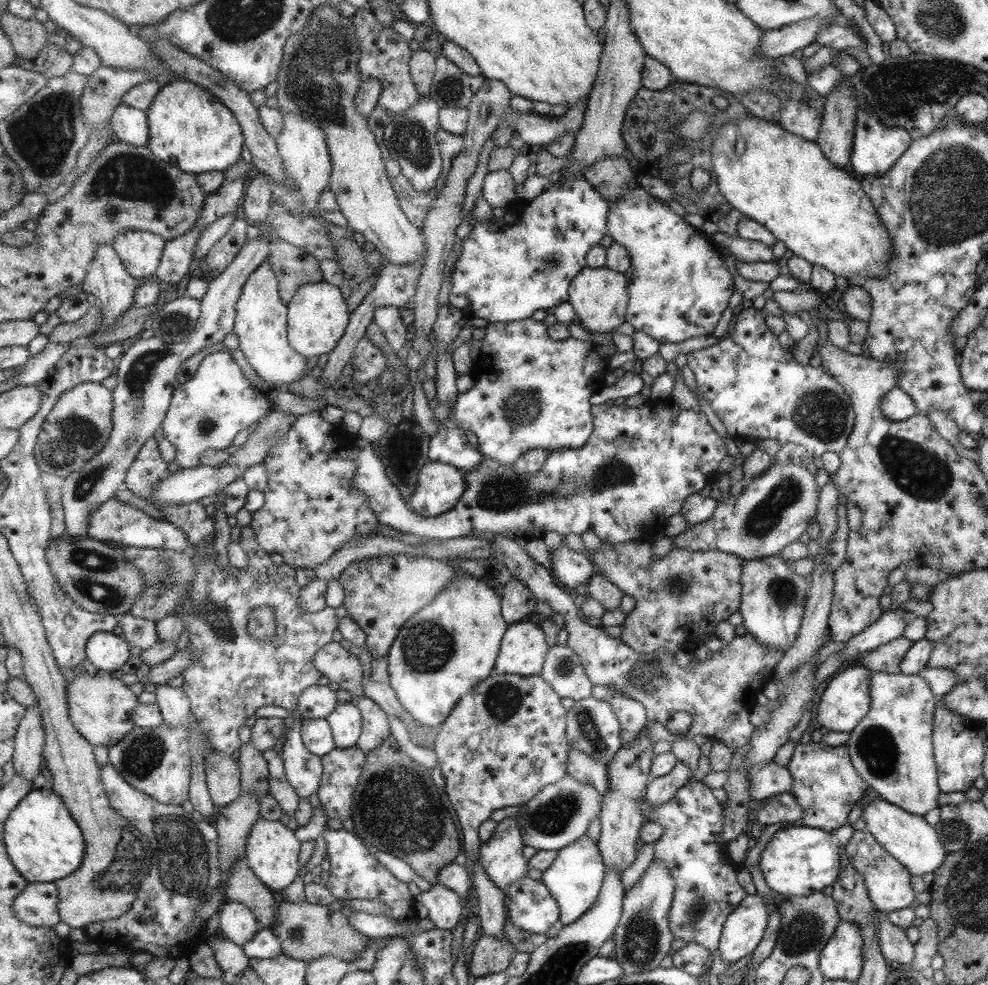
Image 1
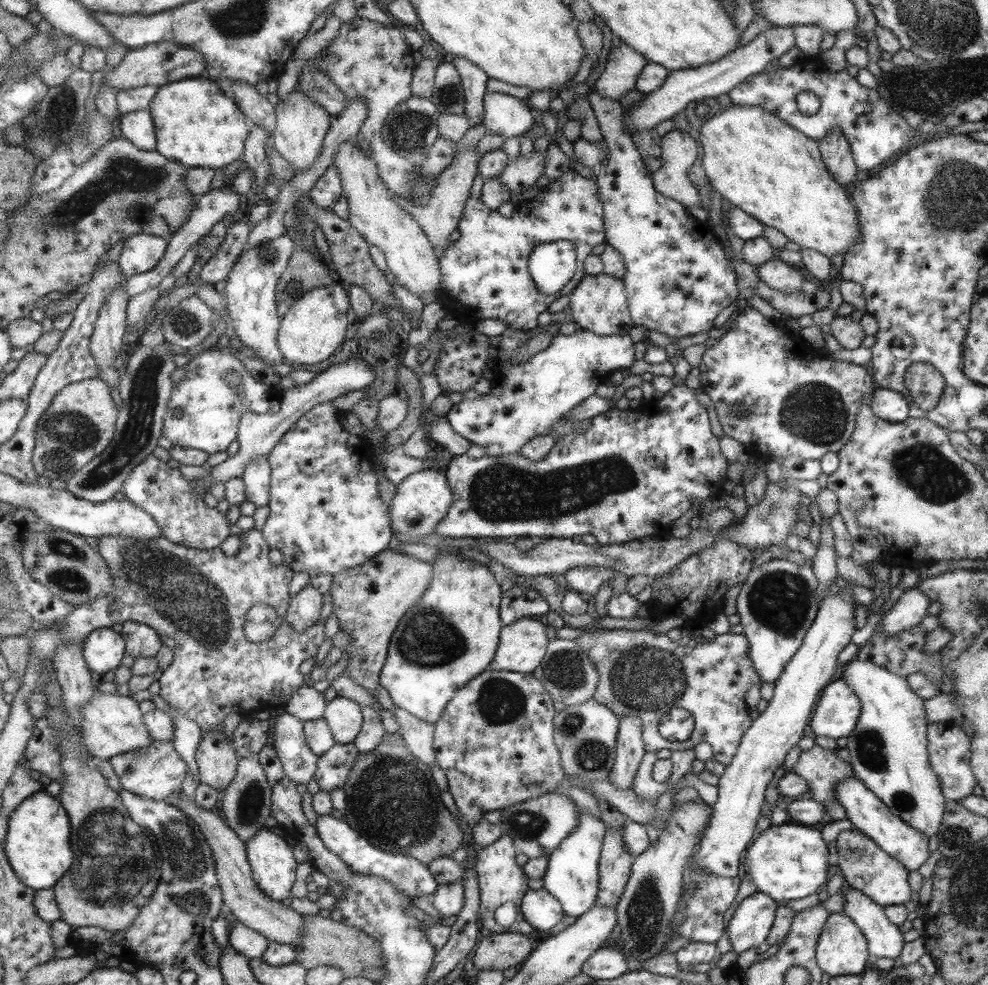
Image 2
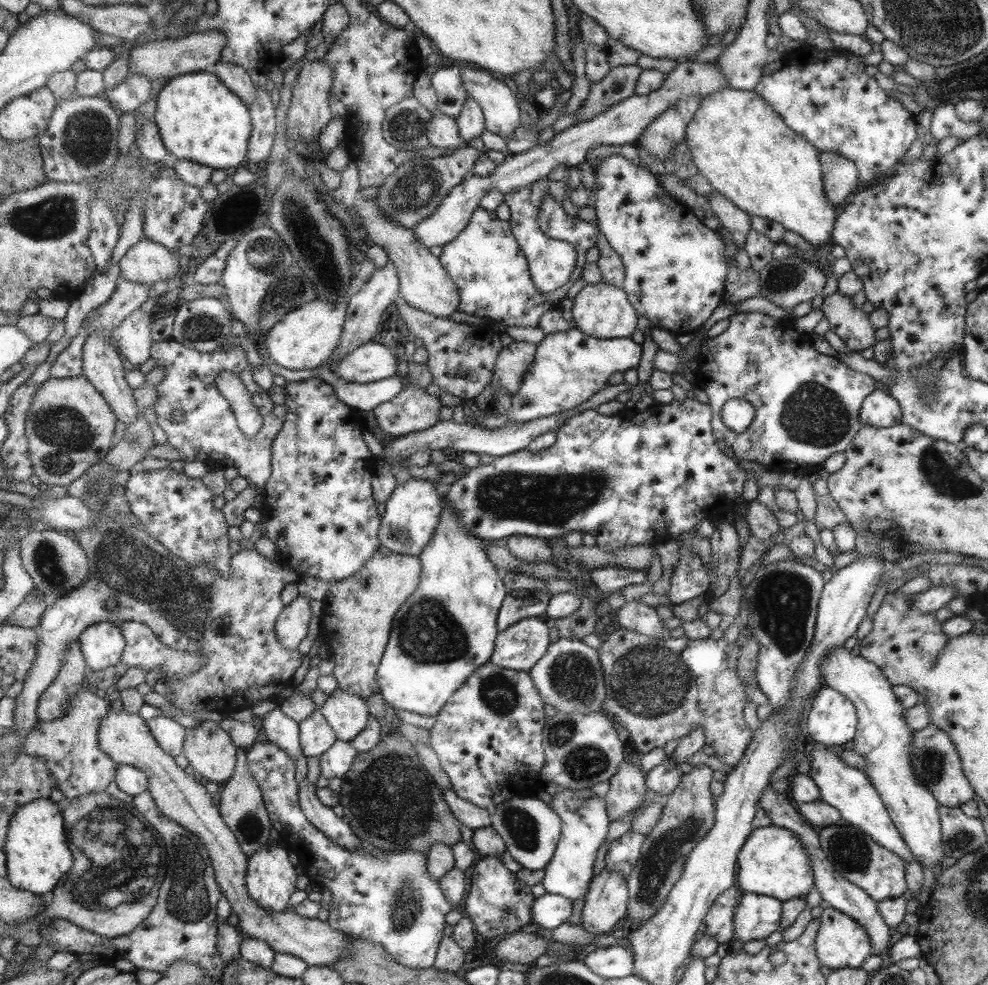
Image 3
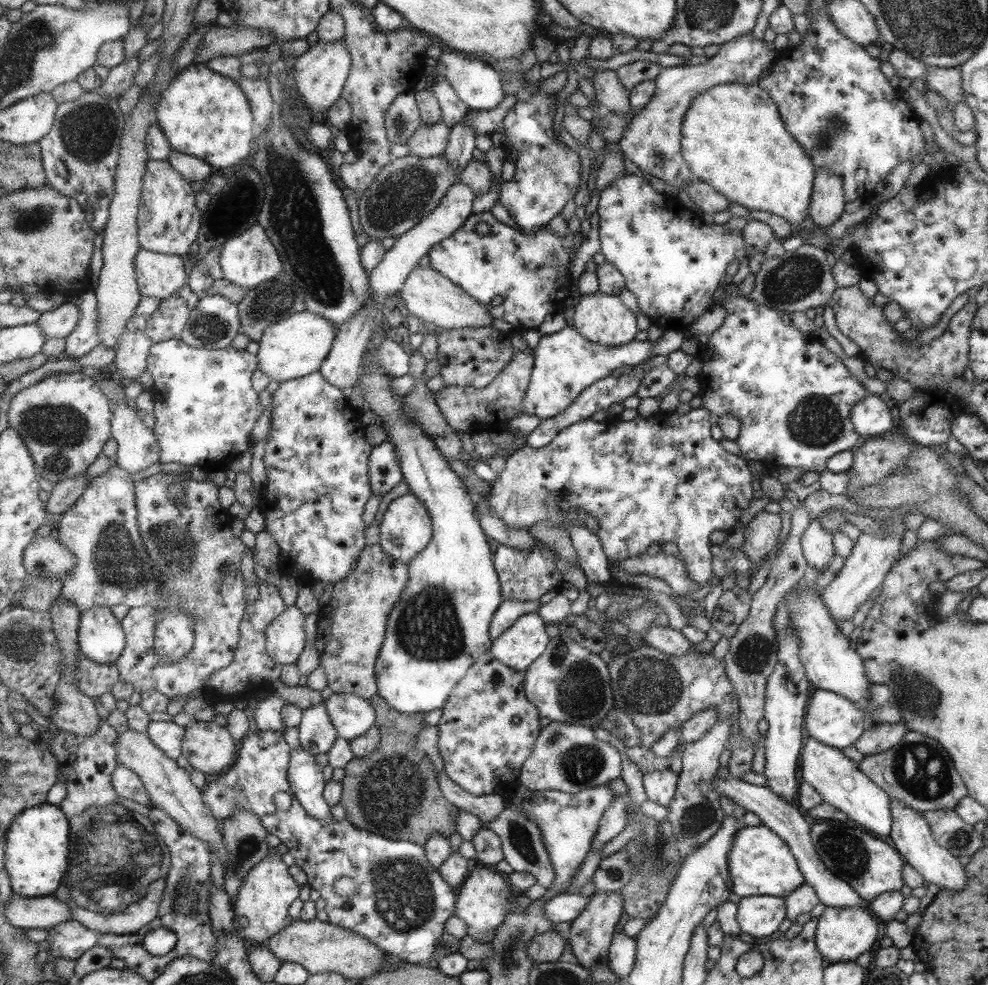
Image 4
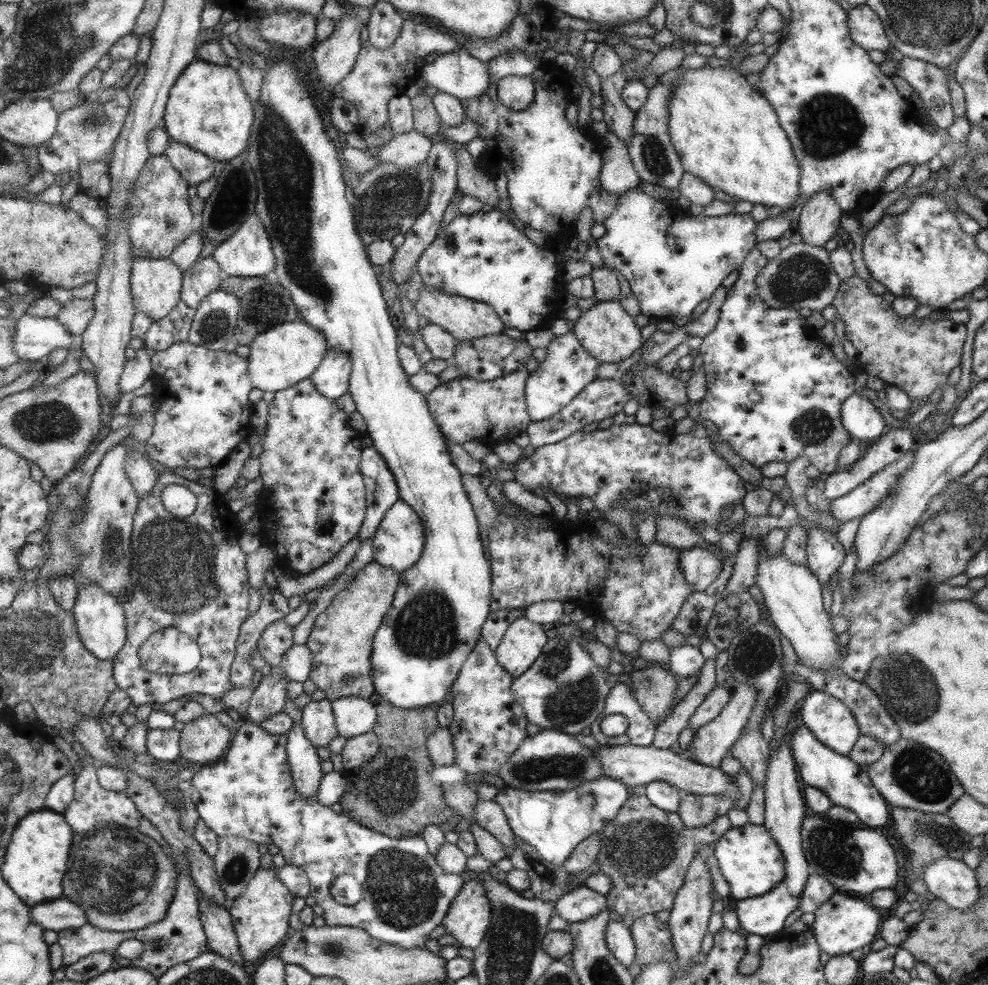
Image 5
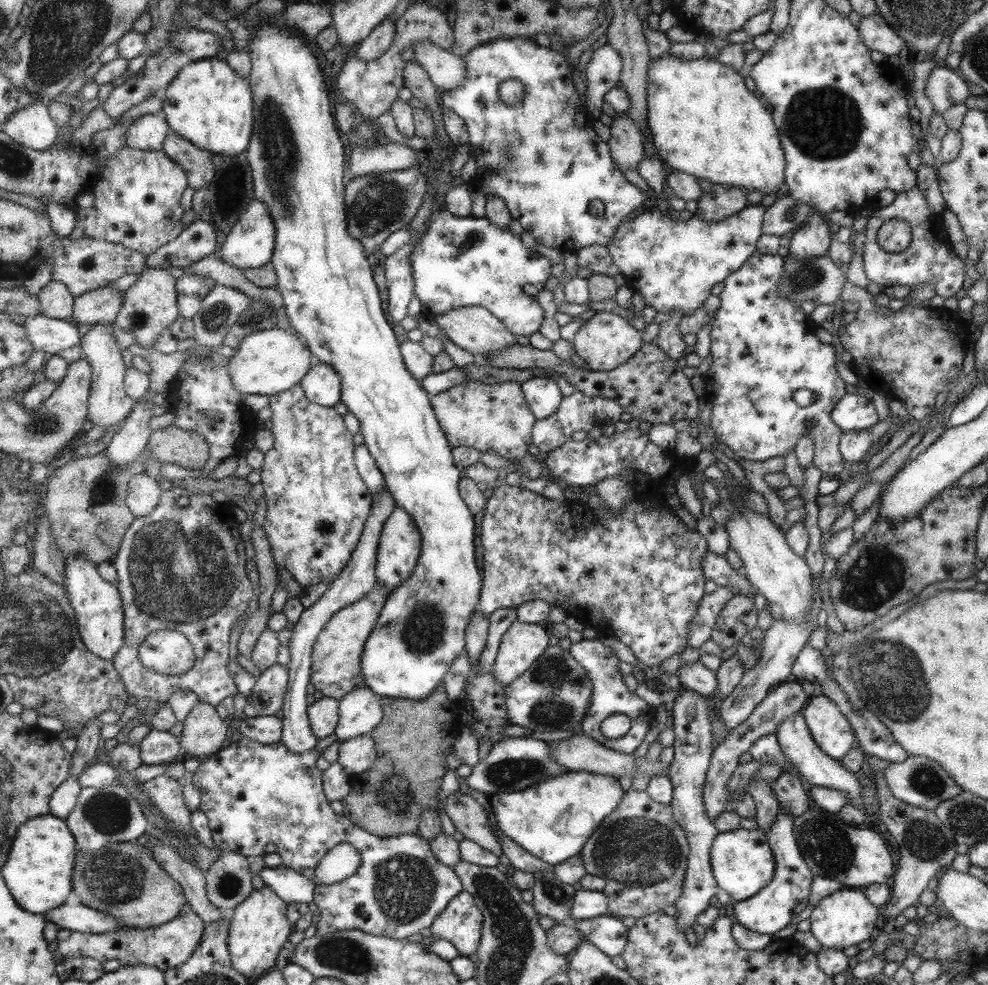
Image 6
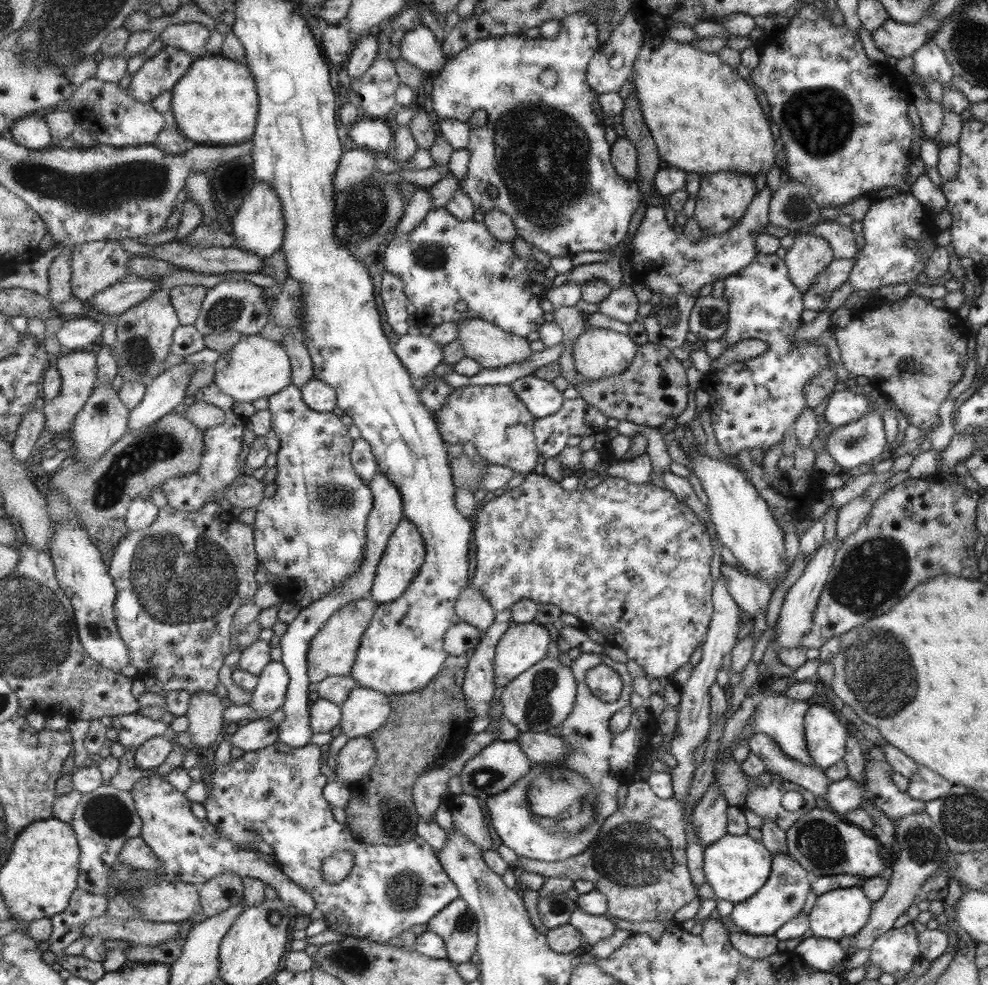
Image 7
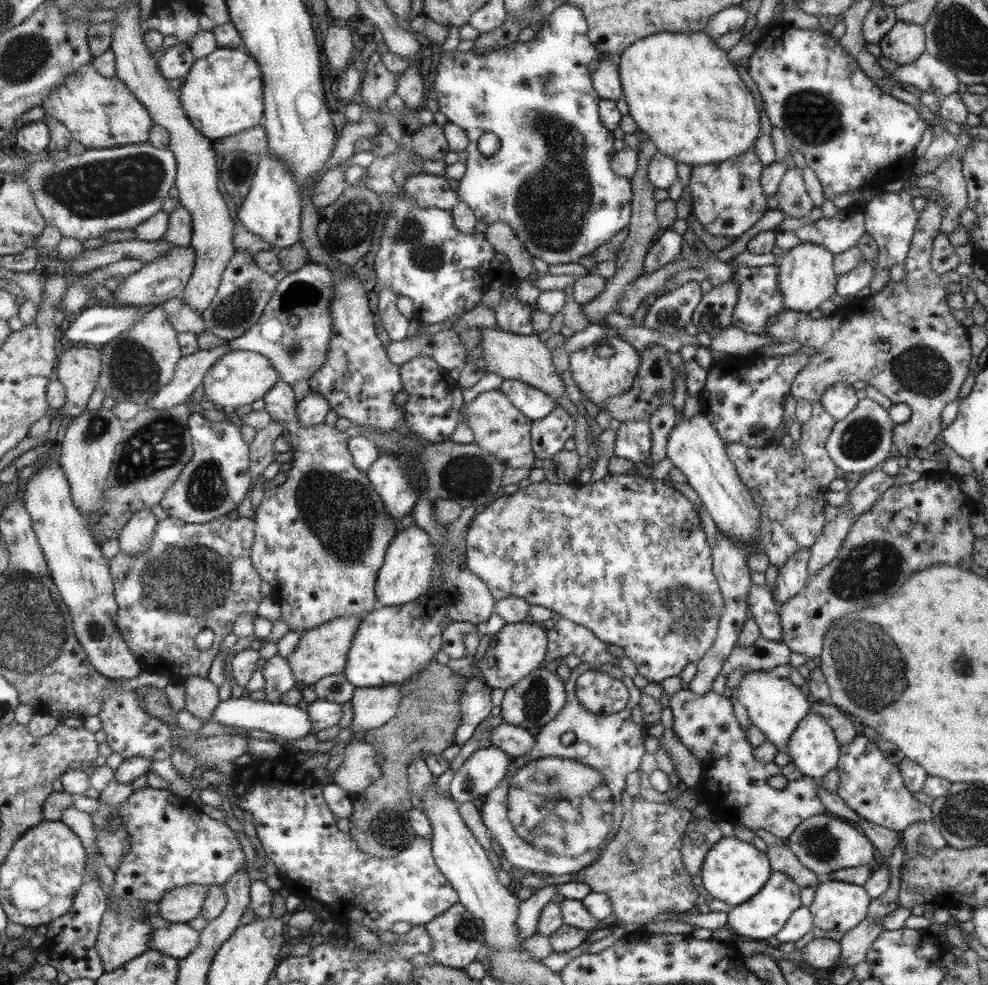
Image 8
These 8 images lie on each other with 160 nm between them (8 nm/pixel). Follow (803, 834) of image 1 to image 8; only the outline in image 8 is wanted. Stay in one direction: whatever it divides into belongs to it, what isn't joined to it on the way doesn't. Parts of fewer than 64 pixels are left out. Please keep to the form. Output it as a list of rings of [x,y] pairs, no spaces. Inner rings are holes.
[[[734,836],[721,837],[707,851],[705,862],[700,869],[702,886],[707,891],[707,896],[732,908],[758,895],[771,874],[772,870],[766,853],[755,849],[749,842],[737,840]]]

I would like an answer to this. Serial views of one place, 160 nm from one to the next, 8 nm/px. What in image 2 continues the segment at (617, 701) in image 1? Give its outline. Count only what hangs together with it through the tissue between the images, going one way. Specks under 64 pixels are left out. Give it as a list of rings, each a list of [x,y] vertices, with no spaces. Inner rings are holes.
[[[624,714],[620,717],[620,731],[618,734],[618,755],[609,780],[613,780],[618,788],[632,788],[639,763],[644,752],[641,740],[641,722],[638,716]]]

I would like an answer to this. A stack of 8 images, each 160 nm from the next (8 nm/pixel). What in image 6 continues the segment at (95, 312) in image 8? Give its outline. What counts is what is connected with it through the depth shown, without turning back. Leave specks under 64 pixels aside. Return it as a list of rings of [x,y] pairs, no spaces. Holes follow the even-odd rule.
[[[43,314],[29,316],[24,325],[35,350],[41,350],[47,357],[61,350],[79,346],[84,339],[85,329],[71,319],[49,318]]]

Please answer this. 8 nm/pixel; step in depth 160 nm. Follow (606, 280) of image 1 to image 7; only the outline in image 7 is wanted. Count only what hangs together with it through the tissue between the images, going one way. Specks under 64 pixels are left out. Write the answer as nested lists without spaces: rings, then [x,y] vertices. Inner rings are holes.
[[[589,328],[574,344],[576,367],[579,374],[587,380],[601,380],[623,374],[635,360],[639,352],[639,345],[629,334],[617,333],[605,328]]]

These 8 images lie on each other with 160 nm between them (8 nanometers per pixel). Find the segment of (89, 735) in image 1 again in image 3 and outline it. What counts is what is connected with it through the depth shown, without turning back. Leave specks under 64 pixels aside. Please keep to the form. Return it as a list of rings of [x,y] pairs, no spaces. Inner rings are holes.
[[[126,710],[110,712],[101,725],[99,736],[103,752],[111,756],[118,765],[135,765],[150,777],[148,790],[162,812],[171,820],[178,821],[183,828],[190,829],[204,842],[214,861],[216,880],[224,896],[231,902],[233,913],[239,916],[239,925],[244,936],[267,942],[276,954],[291,954],[302,958],[310,967],[327,967],[344,956],[351,955],[351,944],[347,940],[349,935],[331,928],[327,921],[309,919],[289,910],[273,913],[251,899],[251,892],[247,889],[250,859],[239,844],[238,837],[222,817],[217,797],[209,794],[205,785],[199,783],[196,773],[187,774],[185,768],[175,762],[174,756],[158,743],[150,725],[142,716]]]

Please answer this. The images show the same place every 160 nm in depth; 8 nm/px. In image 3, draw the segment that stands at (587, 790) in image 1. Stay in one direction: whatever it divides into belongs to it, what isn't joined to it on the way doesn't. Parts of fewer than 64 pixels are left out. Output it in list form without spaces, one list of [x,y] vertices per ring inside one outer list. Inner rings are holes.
[[[514,797],[498,804],[491,813],[492,827],[504,838],[507,850],[523,869],[543,870],[549,867],[562,835],[562,817],[554,811],[553,805],[537,797]]]

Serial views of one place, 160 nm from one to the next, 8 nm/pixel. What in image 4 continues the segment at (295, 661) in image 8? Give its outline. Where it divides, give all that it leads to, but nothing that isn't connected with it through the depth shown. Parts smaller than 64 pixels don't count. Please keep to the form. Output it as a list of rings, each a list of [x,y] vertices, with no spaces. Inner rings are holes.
[[[380,543],[367,546],[359,557],[356,568],[333,585],[329,602],[319,610],[316,647],[320,654],[320,666],[325,669],[328,687],[333,692],[356,694],[371,700],[378,694],[376,666],[386,639],[388,620],[410,582],[410,565],[389,556]]]

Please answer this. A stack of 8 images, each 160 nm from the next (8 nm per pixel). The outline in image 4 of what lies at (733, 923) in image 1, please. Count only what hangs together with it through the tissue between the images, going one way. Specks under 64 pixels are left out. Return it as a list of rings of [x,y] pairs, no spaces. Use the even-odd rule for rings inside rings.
[[[746,897],[738,903],[737,921],[740,933],[763,941],[777,936],[779,924],[786,919],[786,904],[783,898]]]

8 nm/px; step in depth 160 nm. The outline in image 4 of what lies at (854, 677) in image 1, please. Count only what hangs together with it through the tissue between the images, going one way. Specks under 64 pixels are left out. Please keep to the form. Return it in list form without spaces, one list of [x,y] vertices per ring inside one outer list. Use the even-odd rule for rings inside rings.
[[[815,689],[814,694],[811,695],[806,704],[805,721],[809,737],[839,750],[851,746],[863,734],[863,730],[871,726],[863,712],[852,701],[839,696],[838,693],[827,692],[827,689]]]

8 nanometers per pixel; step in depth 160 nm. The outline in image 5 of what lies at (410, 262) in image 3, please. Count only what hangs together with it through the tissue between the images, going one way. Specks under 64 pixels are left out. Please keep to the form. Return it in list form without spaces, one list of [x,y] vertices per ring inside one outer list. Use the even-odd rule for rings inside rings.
[[[424,283],[420,298],[413,303],[413,306],[424,316],[427,322],[442,326],[459,342],[493,334],[504,334],[503,330],[507,327],[503,324],[499,313],[490,304],[471,300],[465,296],[453,296],[450,293],[443,292],[442,289],[435,290],[430,286],[424,286]]]

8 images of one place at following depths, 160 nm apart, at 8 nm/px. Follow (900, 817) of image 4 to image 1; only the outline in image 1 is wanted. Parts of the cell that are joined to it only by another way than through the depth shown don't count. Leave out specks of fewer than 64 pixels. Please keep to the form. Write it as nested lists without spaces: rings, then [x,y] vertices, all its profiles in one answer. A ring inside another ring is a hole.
[[[885,672],[871,674],[870,677],[870,710],[866,716],[849,733],[846,742],[849,757],[857,773],[880,799],[889,804],[898,805],[905,812],[915,816],[924,816],[929,810],[939,807],[937,765],[933,753],[933,716],[937,706],[935,696],[930,691],[926,679],[917,675]]]

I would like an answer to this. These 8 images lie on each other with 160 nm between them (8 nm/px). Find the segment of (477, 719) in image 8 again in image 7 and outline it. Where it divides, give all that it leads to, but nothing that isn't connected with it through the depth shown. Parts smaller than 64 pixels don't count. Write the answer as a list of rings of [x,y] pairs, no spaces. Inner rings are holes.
[[[511,609],[496,613],[495,622],[483,633],[477,652],[469,657],[469,668],[464,674],[464,695],[467,704],[479,718],[491,716],[496,687],[496,648],[514,624]]]

